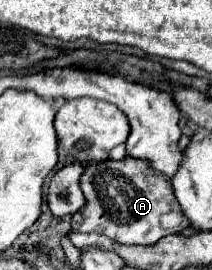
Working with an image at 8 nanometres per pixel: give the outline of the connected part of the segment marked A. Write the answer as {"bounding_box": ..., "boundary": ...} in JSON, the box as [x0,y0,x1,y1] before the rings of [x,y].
{"bounding_box":[72,156,190,246],"boundary":[[[126,156],[124,160],[106,160],[106,166],[90,164],[80,178],[80,186],[86,204],[72,216],[72,230],[102,232],[120,244],[149,246],[190,226],[190,220],[184,220],[170,180],[146,160]]]}

